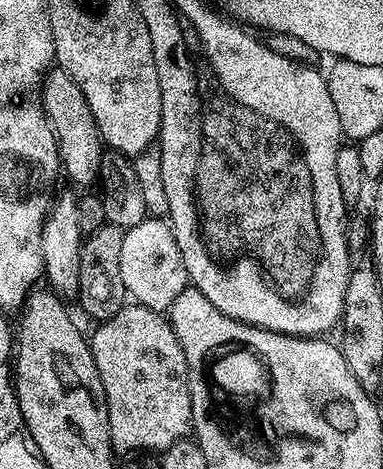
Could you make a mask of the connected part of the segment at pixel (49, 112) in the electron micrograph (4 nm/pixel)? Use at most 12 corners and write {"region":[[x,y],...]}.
{"region":[[46,74],[43,109],[64,174],[98,182],[105,146],[81,87]]}

